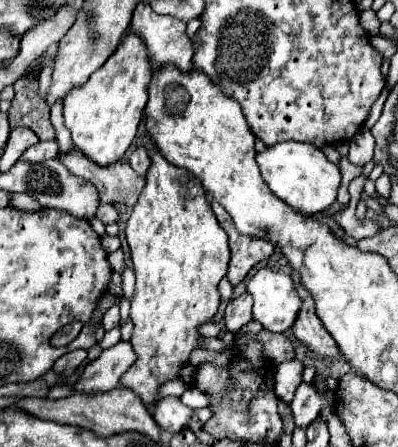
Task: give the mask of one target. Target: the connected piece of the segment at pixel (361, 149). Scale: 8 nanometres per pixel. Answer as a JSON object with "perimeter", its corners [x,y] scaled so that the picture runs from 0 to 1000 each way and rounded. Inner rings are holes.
{"perimeter":[[[915,289],[877,318],[874,358],[915,374],[937,353],[942,313],[932,293]]]}

